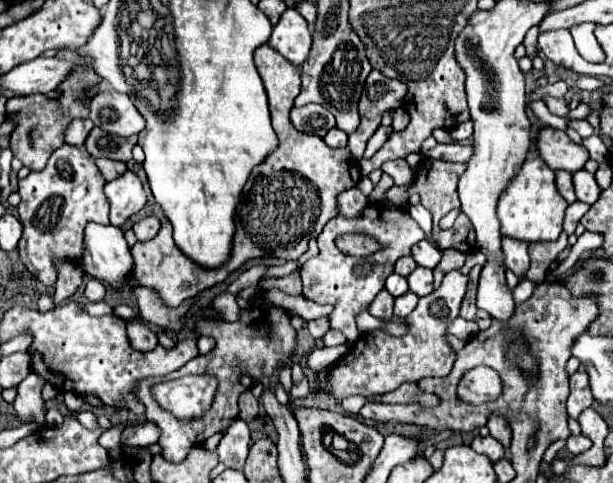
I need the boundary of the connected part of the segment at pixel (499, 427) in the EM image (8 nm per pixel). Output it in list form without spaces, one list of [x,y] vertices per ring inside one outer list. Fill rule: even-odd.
[[[492,415],[486,425],[488,425],[488,429],[490,429],[490,435],[504,445],[504,451],[506,451],[506,457],[508,457],[508,455],[510,455],[510,453],[508,453],[508,451],[510,451],[510,439],[512,439],[512,429],[510,429],[508,421],[502,419],[502,417]]]

